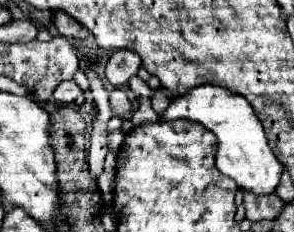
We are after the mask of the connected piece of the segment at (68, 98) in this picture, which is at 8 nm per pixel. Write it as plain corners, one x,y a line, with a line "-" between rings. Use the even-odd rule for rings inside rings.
67,80
67,82
61,82
61,84
55,88
53,98
55,98
55,102
59,102
59,104
73,104
73,102
79,98
81,92
83,92
83,90
75,84
75,80

